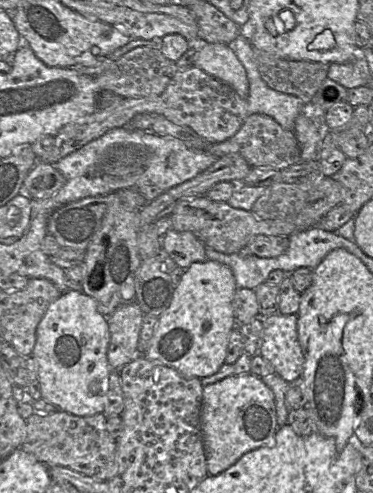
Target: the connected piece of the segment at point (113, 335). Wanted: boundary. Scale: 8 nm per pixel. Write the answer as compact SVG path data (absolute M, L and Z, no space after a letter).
M133 301L120 305L107 317L110 342L107 351L112 370L120 370L135 358L144 313Z

